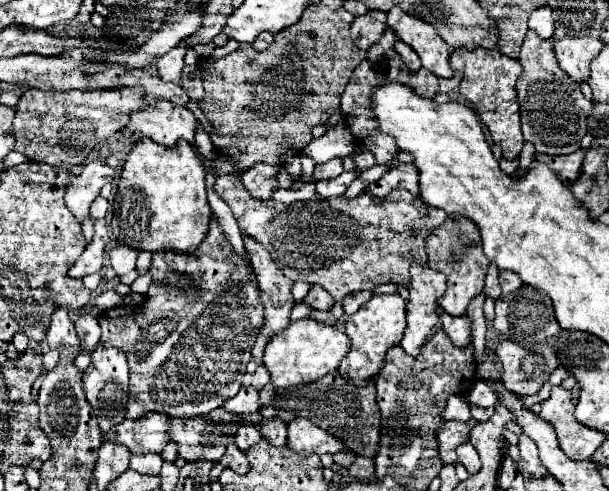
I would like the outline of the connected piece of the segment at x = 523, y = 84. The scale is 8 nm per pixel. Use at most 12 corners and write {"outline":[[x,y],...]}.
{"outline":[[529,30],[515,88],[525,140],[577,152],[593,102]]}

